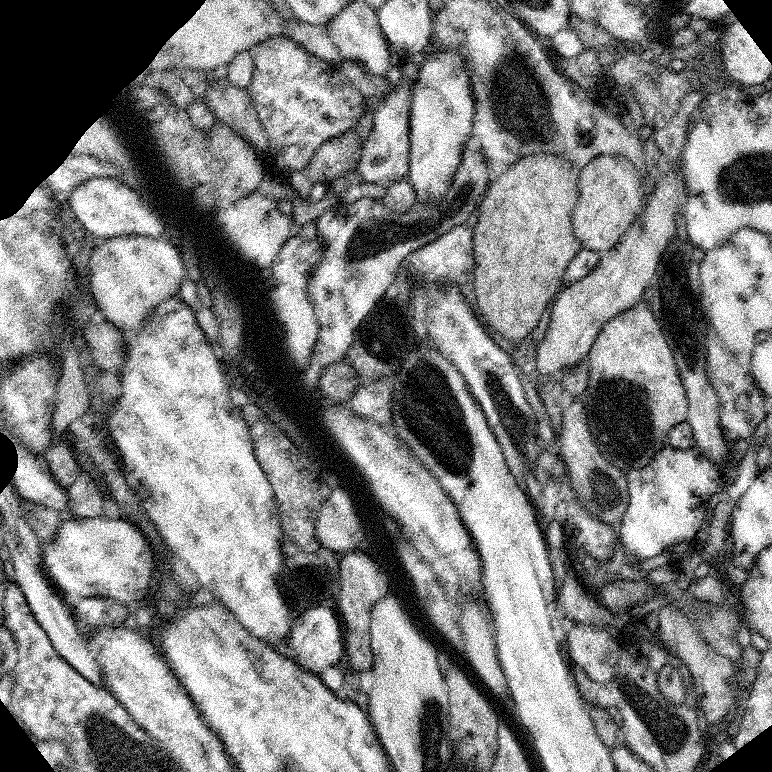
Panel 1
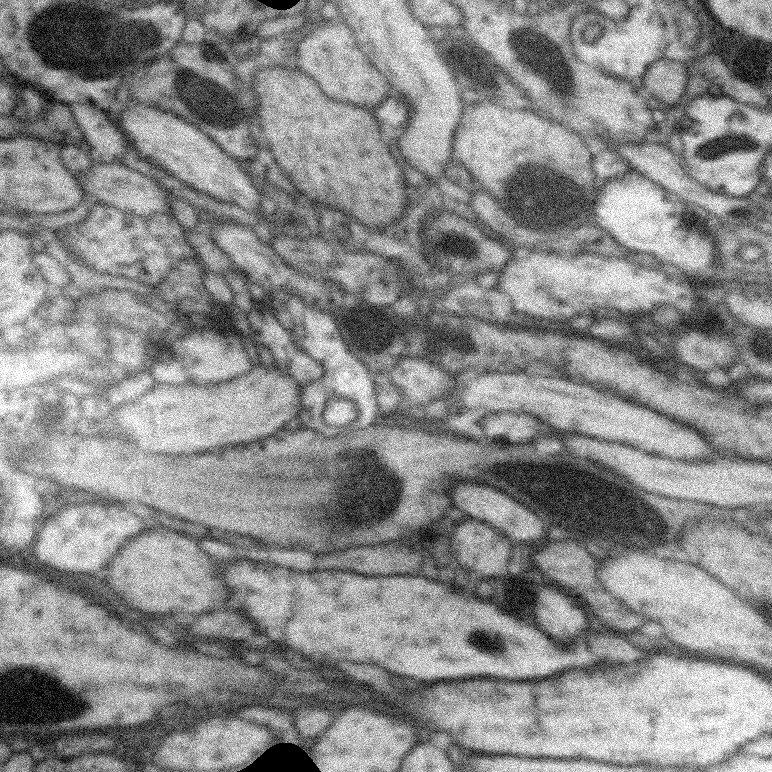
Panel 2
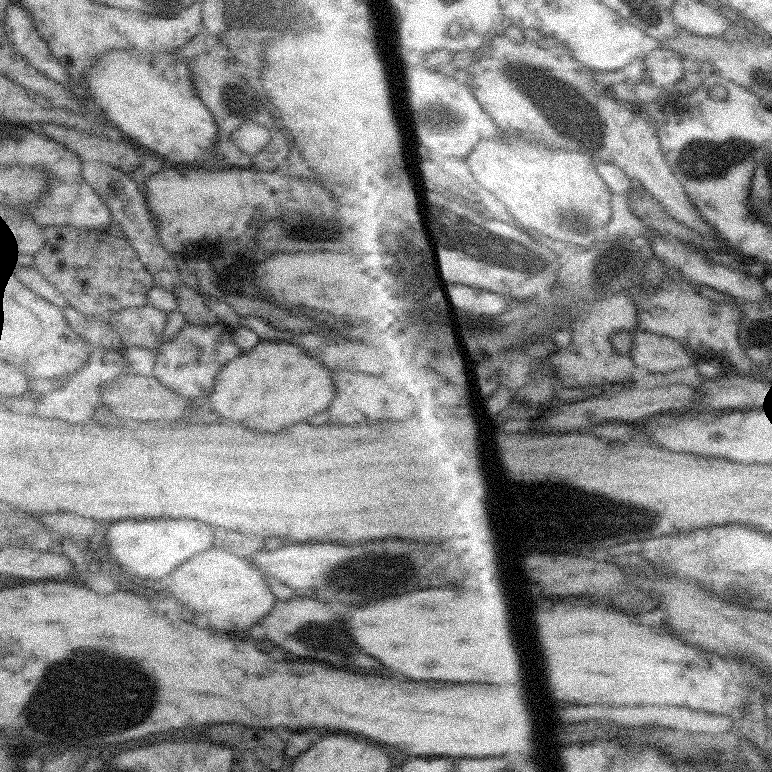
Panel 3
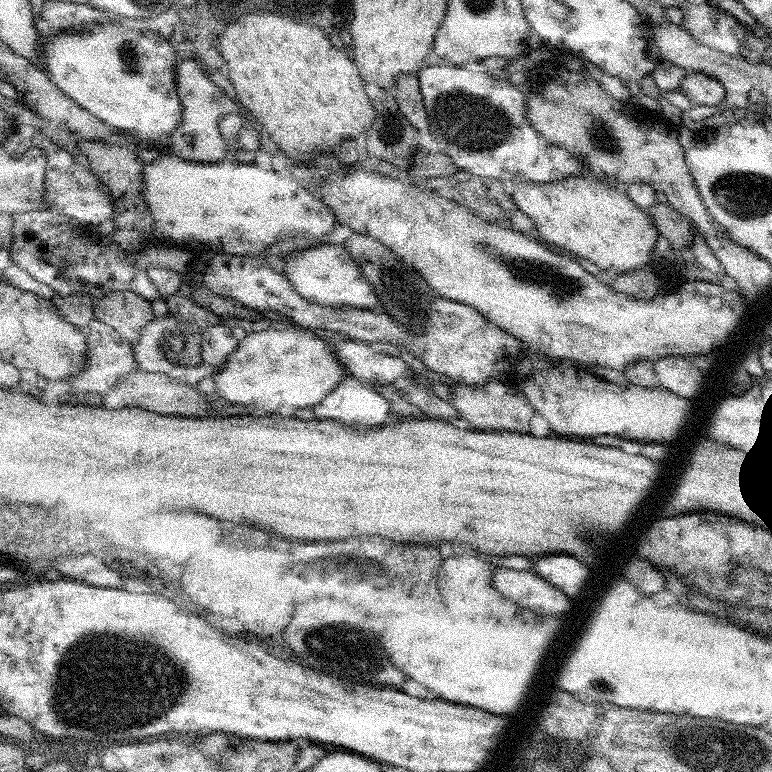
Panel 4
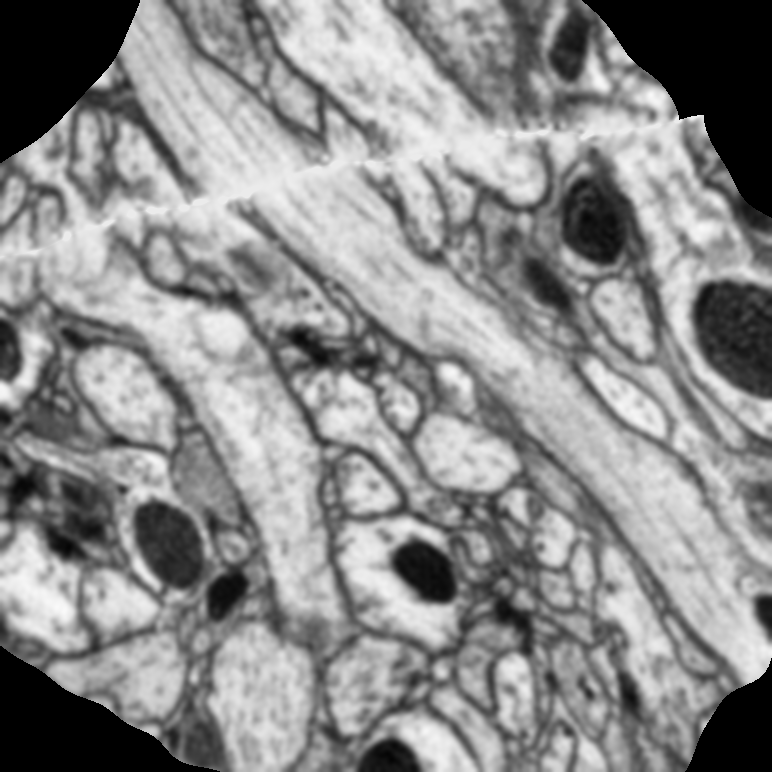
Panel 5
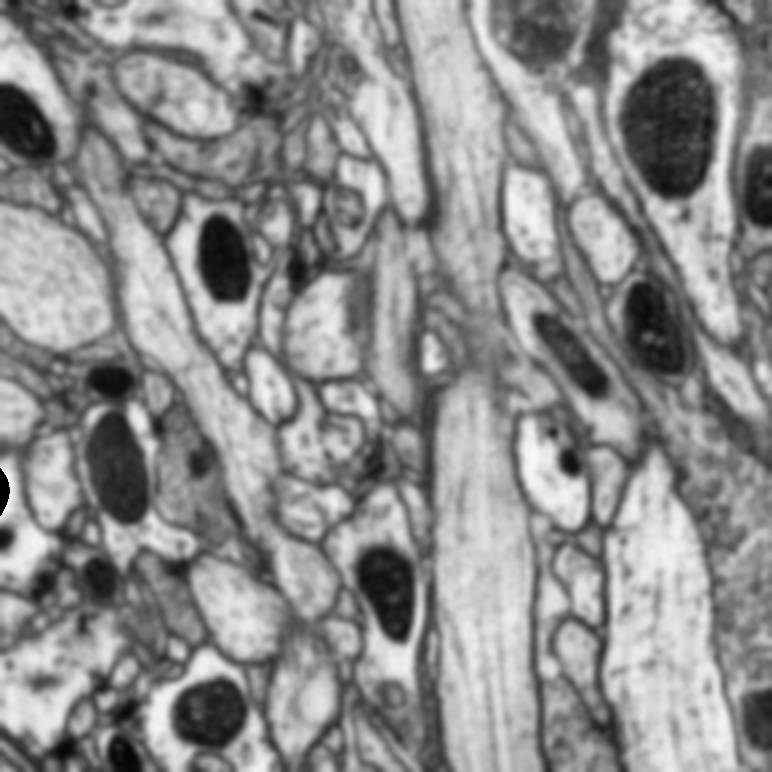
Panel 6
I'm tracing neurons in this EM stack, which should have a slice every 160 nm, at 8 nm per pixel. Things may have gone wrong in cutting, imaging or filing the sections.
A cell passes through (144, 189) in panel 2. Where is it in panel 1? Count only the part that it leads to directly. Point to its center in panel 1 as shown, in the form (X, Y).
(355, 33)

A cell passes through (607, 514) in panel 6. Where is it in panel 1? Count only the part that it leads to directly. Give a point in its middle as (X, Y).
(339, 527)

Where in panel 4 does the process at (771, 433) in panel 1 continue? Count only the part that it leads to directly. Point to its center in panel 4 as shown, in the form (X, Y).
(703, 90)

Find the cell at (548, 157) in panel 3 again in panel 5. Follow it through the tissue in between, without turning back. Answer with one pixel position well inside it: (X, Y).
(128, 400)

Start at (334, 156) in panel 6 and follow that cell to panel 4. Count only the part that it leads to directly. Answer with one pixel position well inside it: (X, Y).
(129, 312)

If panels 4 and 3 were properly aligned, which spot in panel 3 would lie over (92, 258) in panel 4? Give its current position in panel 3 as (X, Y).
(111, 266)

